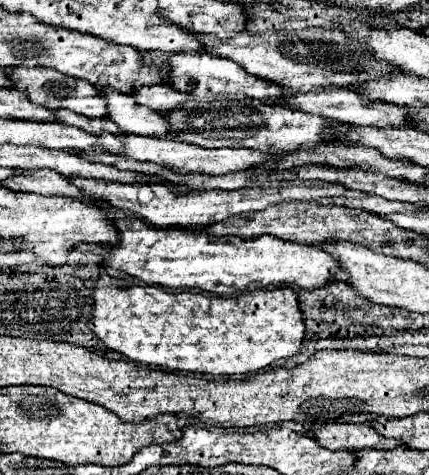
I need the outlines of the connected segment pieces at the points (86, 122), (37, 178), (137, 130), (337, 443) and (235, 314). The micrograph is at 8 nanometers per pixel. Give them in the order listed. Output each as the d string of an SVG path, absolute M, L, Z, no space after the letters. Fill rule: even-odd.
M59 110L57 112L59 120L63 120L65 124L71 124L71 126L77 126L81 128L83 132L87 134L103 134L103 132L111 132L115 136L121 136L121 130L111 122L111 120L93 120L93 118L85 118L85 116L79 116L79 114L73 114L69 110Z
M21 170L21 176L11 176L9 180L1 180L5 188L13 188L13 192L35 192L43 196L71 196L81 198L85 202L93 202L83 196L69 178L57 174L55 170Z
M101 88L101 98L107 102L109 118L127 134L171 138L173 130L161 112L153 112L137 104L131 96L113 92L111 88Z
M325 424L321 428L313 426L309 432L313 434L313 440L327 450L391 450L401 446L399 440L379 436L369 424Z
M101 274L93 292L93 310L89 328L99 336L105 348L125 354L127 358L159 366L171 372L191 372L209 376L241 376L255 374L269 368L273 362L291 358L299 352L305 336L303 314L299 310L297 294L291 288L255 290L233 298L191 294L191 292L167 292L159 286L125 286L123 280Z

